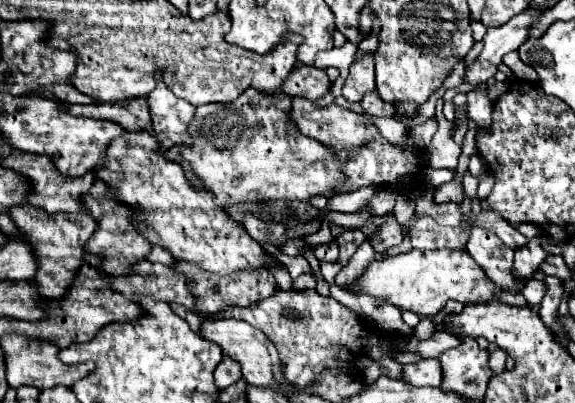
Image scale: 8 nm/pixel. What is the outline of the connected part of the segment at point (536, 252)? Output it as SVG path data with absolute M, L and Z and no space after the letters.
M532 238L528 240L528 244L520 246L518 250L514 250L514 274L518 278L530 278L534 274L534 270L544 262L544 258L548 256L548 252L542 248L540 238Z

